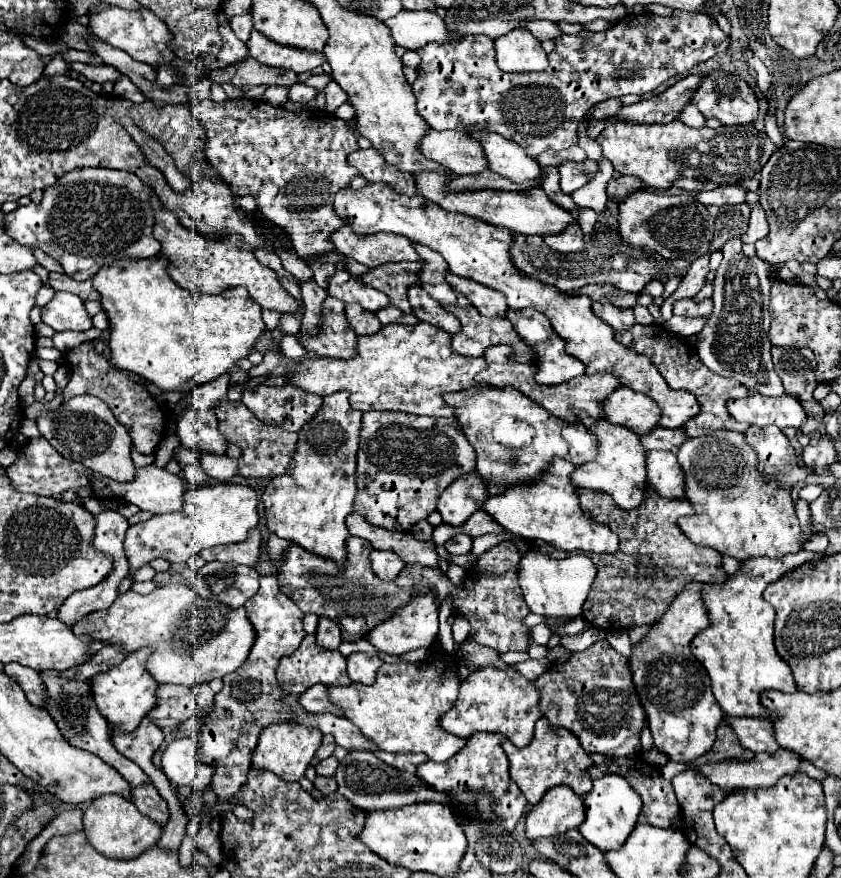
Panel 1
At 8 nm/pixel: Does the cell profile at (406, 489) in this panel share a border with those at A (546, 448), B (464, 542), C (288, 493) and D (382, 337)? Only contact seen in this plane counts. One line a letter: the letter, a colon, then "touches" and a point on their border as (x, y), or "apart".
A: touches (467, 440)
B: apart
C: touches (356, 462)
D: touches (429, 416)

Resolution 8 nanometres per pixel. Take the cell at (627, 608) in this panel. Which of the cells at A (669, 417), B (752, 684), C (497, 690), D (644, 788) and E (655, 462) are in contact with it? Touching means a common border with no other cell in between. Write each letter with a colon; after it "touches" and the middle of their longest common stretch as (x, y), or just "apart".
A: apart
B: touches (715, 583)
C: apart
D: apart
E: touches (663, 495)

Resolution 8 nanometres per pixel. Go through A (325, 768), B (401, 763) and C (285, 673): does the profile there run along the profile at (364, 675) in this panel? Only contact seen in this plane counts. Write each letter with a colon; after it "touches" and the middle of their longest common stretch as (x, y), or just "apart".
A: apart
B: apart
C: touches (346, 671)

